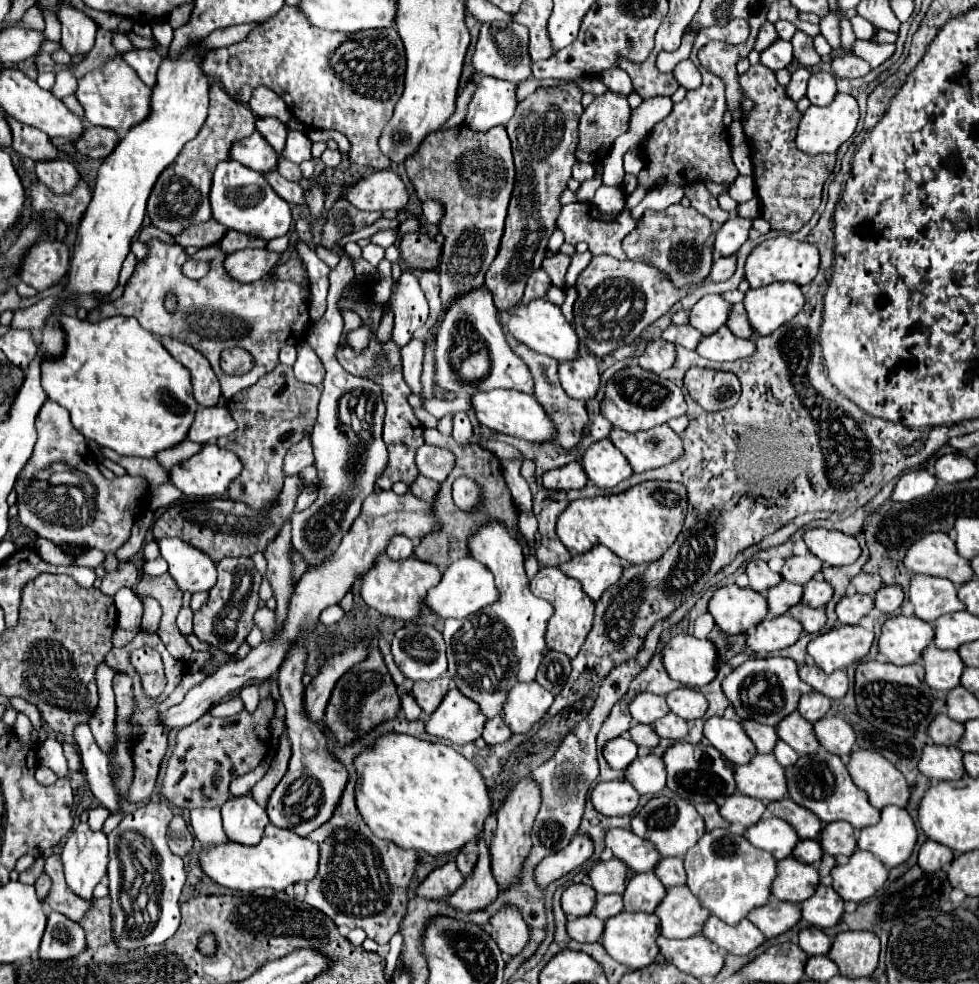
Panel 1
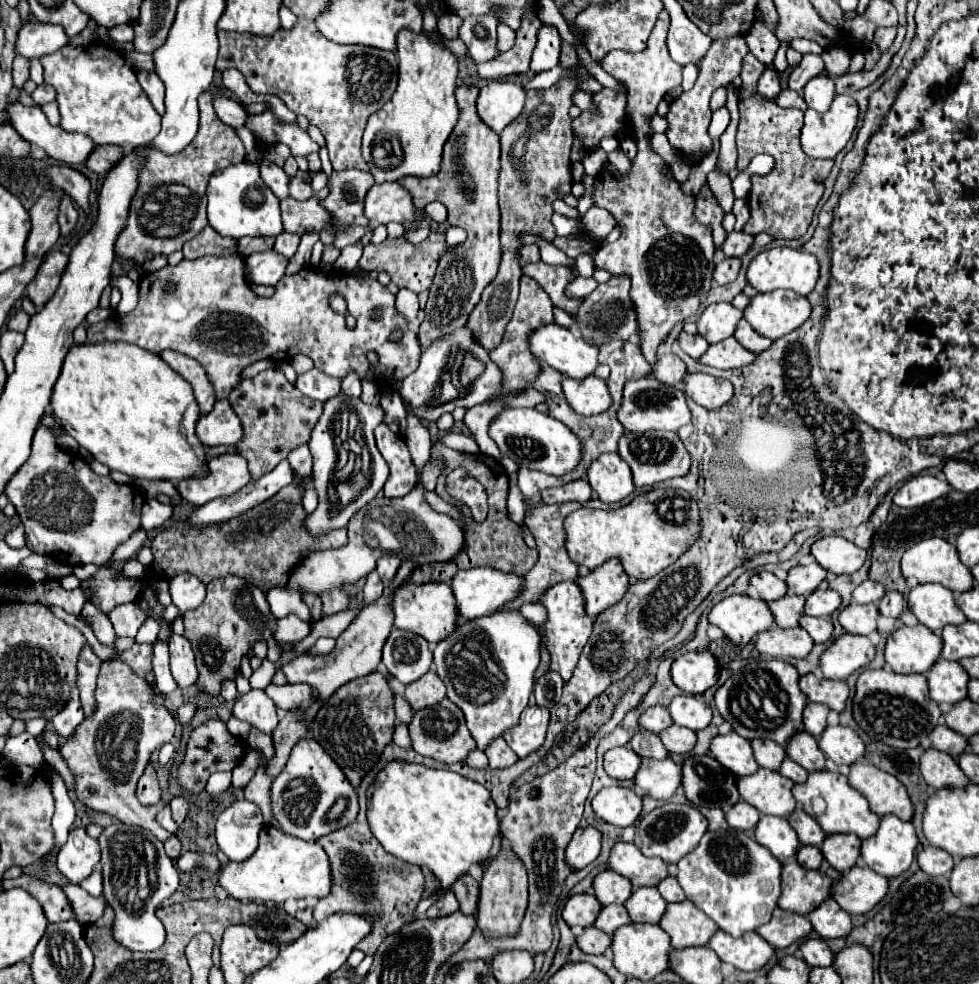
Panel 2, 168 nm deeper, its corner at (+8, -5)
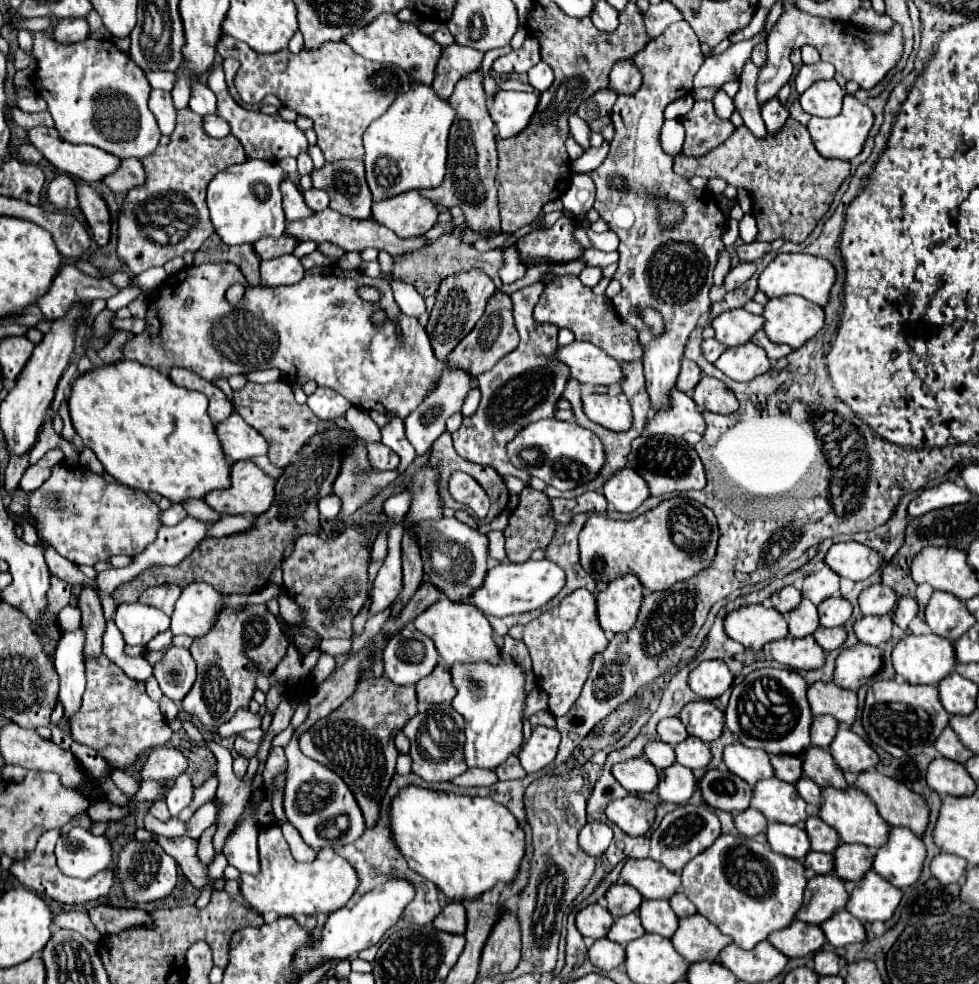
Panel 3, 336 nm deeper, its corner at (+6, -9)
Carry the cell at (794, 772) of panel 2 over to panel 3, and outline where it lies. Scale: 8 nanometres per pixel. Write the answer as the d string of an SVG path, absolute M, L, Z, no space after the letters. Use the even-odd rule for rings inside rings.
M801 778L801 782L797 782L795 786L797 786L801 798L803 798L809 806L815 806L815 808L821 806L821 788L819 788L817 784L813 784L813 780Z

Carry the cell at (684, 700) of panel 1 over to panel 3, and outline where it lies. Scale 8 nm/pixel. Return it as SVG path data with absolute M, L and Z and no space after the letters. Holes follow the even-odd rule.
M709 700L689 702L681 714L679 720L685 724L691 736L701 738L703 742L713 742L723 732L723 712L717 710Z

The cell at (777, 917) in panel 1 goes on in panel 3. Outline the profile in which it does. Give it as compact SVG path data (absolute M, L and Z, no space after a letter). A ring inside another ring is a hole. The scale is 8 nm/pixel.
M795 920L793 926L787 926L785 930L771 934L769 942L787 958L803 958L821 950L821 946L825 944L825 934L819 926Z

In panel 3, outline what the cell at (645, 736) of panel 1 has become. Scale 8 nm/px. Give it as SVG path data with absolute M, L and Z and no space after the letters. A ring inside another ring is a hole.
M659 740L649 742L649 746L645 746L645 754L643 754L655 768L663 770L669 768L673 762L677 762L675 758L675 750L669 744L663 744Z

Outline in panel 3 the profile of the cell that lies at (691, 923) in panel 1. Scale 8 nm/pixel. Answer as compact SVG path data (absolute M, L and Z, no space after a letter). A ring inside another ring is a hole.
M701 914L693 918L681 918L679 928L673 934L675 950L689 962L713 962L719 952L733 942L727 934L723 934L713 922L705 920Z

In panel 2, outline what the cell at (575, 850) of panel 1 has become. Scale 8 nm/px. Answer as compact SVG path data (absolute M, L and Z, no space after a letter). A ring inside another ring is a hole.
M593 826L577 828L565 850L565 862L571 866L571 870L581 870L599 856L599 850L601 834Z

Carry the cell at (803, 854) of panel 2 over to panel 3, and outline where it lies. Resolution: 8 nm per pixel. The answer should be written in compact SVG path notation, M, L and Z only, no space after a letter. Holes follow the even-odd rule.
M811 852L805 856L805 868L813 870L815 874L831 874L833 872L833 854L823 854L823 852Z

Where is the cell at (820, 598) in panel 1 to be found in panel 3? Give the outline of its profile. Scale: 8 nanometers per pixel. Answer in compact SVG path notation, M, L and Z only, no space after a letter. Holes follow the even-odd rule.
M827 598L825 602L819 604L819 618L821 626L825 628L835 628L843 626L853 614L853 606L845 598Z

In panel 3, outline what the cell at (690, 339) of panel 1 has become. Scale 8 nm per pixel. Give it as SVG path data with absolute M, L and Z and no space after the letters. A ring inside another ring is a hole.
M715 338L703 342L703 354L705 354L705 358L707 358L709 362L715 362L725 350L727 350L727 346L721 344L721 342L717 342Z

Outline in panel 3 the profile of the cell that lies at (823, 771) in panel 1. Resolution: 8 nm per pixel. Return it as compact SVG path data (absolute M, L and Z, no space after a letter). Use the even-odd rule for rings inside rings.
M849 786L849 790L823 788L821 794L823 794L823 804L819 808L819 816L823 822L827 822L829 826L833 826L839 832L841 842L863 844L869 848L881 848L887 842L891 826L887 822L883 822L883 818L877 814L873 800L865 792Z

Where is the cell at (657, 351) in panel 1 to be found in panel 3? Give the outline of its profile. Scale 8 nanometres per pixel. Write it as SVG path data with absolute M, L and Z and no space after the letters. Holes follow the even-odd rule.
M683 358L683 364L681 364L681 378L677 380L677 388L679 388L681 392L685 392L685 394L691 394L693 388L699 384L701 376L703 376L703 374L701 374L699 366L697 366L693 360Z

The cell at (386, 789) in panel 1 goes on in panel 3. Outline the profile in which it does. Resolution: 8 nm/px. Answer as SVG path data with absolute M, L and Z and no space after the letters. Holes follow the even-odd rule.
M409 786L409 788L403 788L399 792L399 796L393 800L393 806L391 806L391 828L393 828L393 838L401 850L401 854L405 856L405 860L409 862L409 866L419 872L423 878L427 878L429 882L433 882L449 900L455 900L455 902L463 902L463 900L473 900L473 898L479 898L483 892L489 892L497 882L503 882L503 884L511 884L517 874L519 874L519 866L521 866L521 860L525 856L525 832L519 828L515 816L501 804L493 802L491 798L467 798L467 796L457 796L457 794L445 794L445 792L433 792L433 790L425 790L425 788L417 788L417 786Z

